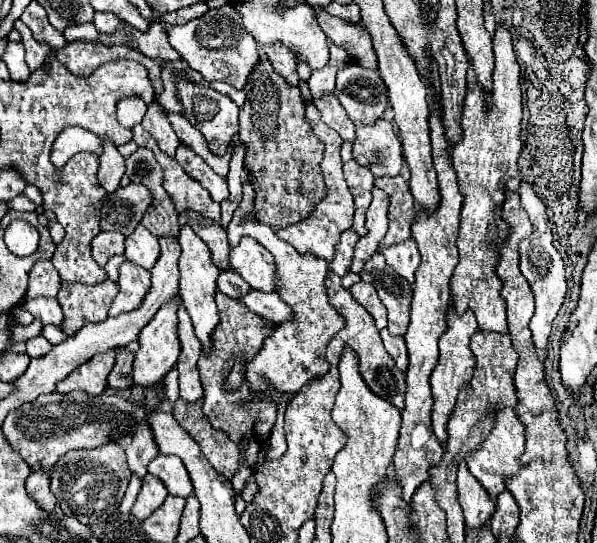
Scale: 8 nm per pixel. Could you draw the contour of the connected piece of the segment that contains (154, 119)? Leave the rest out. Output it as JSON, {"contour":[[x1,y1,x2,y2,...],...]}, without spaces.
{"contour":[[153,99,153,103,149,105,149,109,147,109,141,125,157,139,159,147,163,149,163,153,167,153,171,157,175,155,175,149,179,145,179,139,177,139,171,123,167,119,165,109,157,103,157,99]]}

